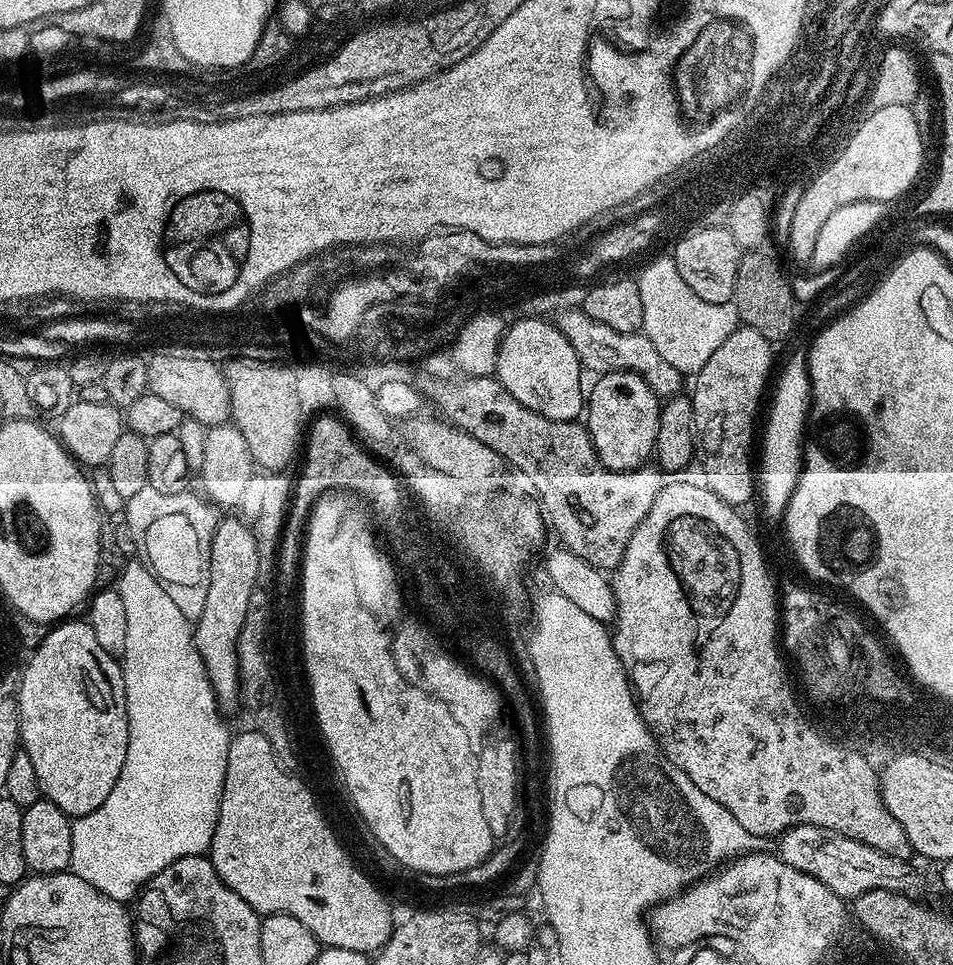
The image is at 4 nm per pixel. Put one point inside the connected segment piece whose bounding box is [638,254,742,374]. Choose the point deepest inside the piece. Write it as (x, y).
(685, 330)

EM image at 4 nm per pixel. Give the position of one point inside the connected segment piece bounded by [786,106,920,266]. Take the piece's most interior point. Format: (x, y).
(881, 156)

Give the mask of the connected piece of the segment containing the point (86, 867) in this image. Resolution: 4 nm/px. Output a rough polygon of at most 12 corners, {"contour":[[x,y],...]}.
{"contour":[[123,565],[128,749],[70,871],[135,901],[211,849],[230,731],[193,625]]}

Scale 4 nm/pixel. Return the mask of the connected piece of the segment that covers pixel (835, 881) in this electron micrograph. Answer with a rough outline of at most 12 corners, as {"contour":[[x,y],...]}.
{"contour":[[803,824],[780,859],[851,902],[870,890],[923,897],[912,862]]}

